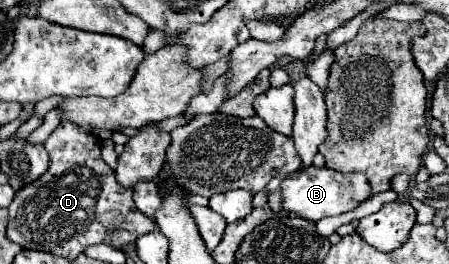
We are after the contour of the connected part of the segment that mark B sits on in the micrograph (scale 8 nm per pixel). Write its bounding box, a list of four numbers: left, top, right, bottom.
[280,166,370,222]

